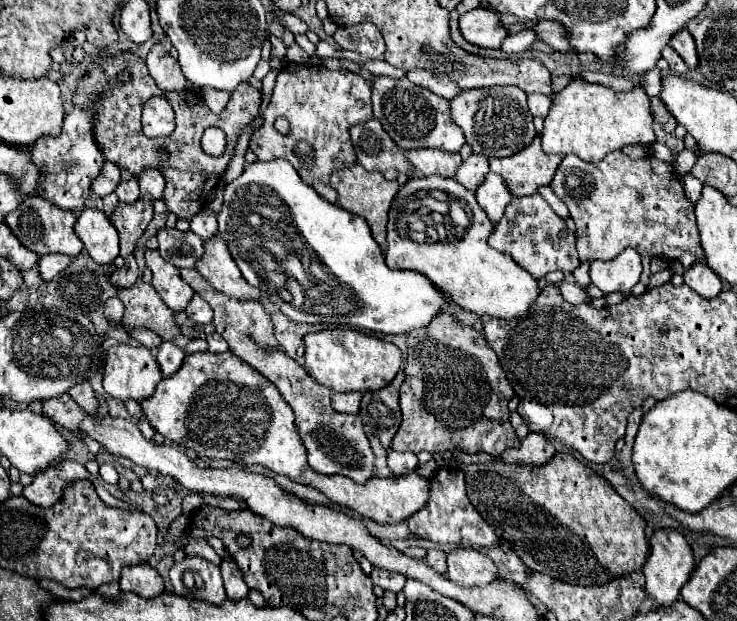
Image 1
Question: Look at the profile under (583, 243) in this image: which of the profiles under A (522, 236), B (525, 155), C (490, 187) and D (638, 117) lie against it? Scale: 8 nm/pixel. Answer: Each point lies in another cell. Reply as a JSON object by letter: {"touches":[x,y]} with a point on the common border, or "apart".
{"A":{"touches":[575,247]},"B":{"touches":[556,169]},"C":"apart","D":{"touches":[590,161]}}

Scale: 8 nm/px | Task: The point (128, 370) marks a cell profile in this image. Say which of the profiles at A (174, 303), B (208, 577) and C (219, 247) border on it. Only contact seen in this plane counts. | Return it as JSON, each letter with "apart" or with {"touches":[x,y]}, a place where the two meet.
{"A":"apart","B":"apart","C":"apart"}

